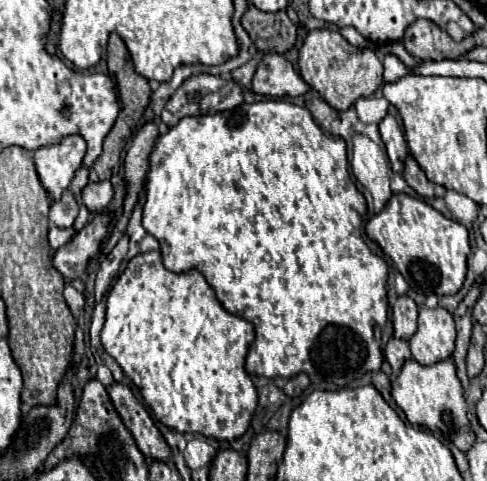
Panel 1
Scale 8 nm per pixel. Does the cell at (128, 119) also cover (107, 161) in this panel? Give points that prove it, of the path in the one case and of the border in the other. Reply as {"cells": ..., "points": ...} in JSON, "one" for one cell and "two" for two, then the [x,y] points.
{"cells":"one","points":[[116,140]]}

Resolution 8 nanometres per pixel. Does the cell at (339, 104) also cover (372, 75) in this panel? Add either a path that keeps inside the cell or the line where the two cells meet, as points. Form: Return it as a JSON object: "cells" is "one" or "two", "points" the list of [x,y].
{"cells":"one","points":[[358,91]]}

